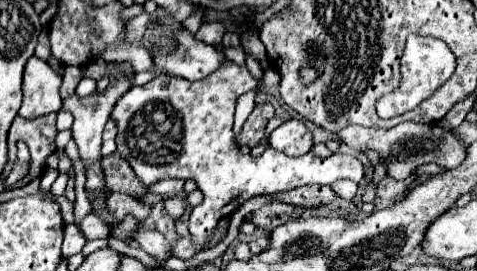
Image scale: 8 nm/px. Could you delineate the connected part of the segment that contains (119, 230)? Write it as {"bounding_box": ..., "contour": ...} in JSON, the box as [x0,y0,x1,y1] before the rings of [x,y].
{"bounding_box":[111,215,138,240],"contour":[[[128,215],[124,222],[120,223],[120,225],[111,232],[111,235],[120,240],[129,239],[137,225],[138,221],[131,215]]]}

